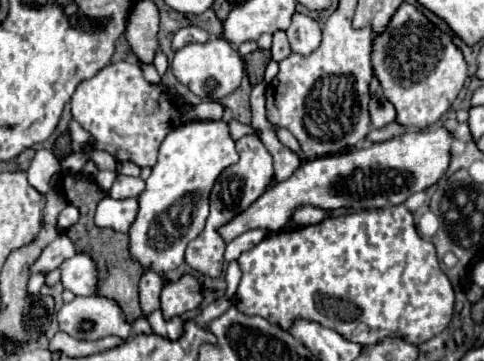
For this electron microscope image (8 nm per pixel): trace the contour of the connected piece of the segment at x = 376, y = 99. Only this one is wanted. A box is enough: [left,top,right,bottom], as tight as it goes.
[368,76,396,128]

